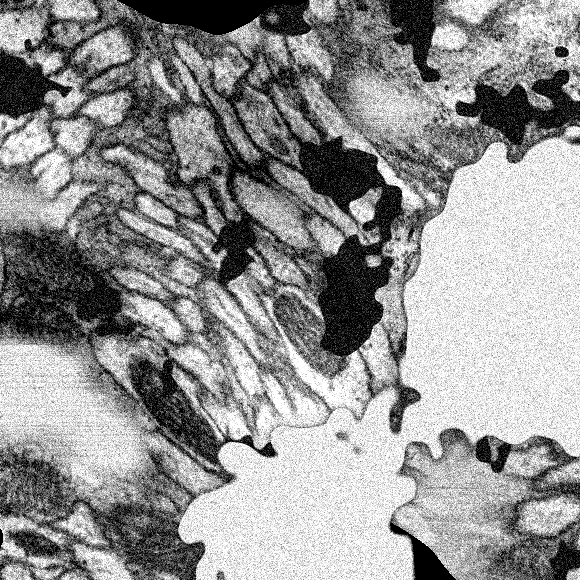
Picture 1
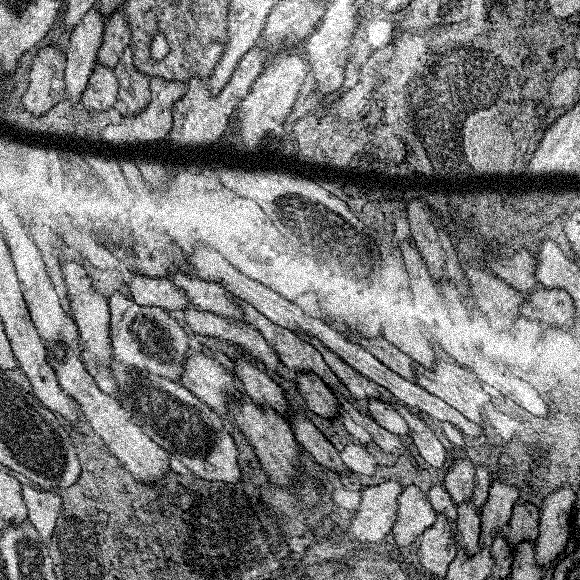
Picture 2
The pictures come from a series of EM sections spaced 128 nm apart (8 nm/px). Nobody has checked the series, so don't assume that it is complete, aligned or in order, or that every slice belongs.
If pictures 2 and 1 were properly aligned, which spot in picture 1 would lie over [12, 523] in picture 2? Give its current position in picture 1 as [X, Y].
[49, 556]

